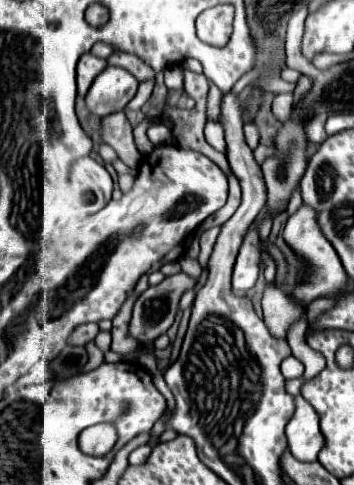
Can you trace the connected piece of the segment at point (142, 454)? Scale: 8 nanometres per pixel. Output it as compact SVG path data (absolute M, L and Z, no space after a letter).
M143 445L136 448L131 455L129 455L129 465L143 465L151 454L152 447L150 445Z

